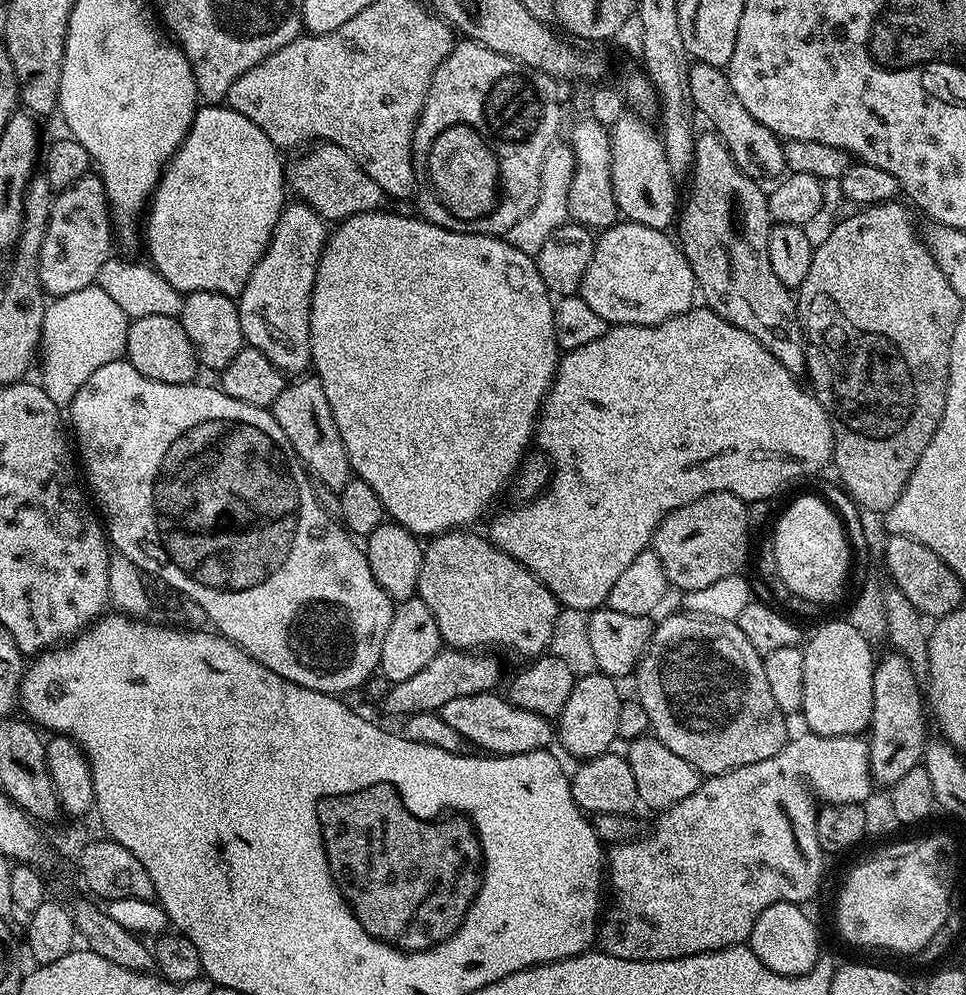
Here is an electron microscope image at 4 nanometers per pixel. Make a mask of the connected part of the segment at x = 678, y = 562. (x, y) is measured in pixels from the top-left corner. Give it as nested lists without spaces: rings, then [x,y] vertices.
[[[711,492],[674,510],[660,521],[650,548],[658,554],[662,570],[666,570],[666,578],[673,589],[680,588],[681,593],[702,590],[702,586],[711,586],[713,582],[718,582],[718,578],[726,578],[743,569],[744,559],[748,556],[748,508],[749,505],[734,494]]]

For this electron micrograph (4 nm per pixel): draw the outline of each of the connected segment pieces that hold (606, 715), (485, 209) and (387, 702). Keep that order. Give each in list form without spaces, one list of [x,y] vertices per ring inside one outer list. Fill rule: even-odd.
[[[592,670],[589,676],[581,675],[577,679],[570,698],[566,698],[566,706],[558,717],[558,744],[577,761],[589,760],[601,756],[617,743],[618,710],[622,703],[622,695],[616,689],[617,681],[605,672]]]
[[[455,124],[438,134],[431,144],[424,165],[431,189],[455,217],[463,220],[485,216],[500,197],[502,168],[499,157],[488,146],[489,141],[468,124]]]
[[[441,650],[437,656],[430,658],[418,674],[402,682],[392,684],[384,696],[382,707],[392,716],[407,718],[419,712],[437,711],[450,698],[466,698],[466,694],[491,692],[500,680],[500,664],[480,650]]]

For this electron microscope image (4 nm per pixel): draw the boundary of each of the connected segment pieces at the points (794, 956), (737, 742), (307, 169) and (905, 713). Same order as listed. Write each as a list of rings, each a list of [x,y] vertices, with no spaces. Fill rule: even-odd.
[[[778,902],[762,910],[754,922],[748,947],[772,973],[783,976],[805,976],[820,960],[822,955],[820,934],[815,922],[804,910],[798,904]]]
[[[679,615],[668,616],[653,627],[644,657],[634,673],[634,696],[646,710],[651,733],[706,776],[765,761],[780,753],[790,739],[790,733],[785,713],[778,710],[777,702],[770,694],[762,653],[750,646],[750,638],[746,638],[731,620]]]
[[[316,142],[308,150],[305,156],[300,156],[293,164],[287,165],[286,184],[291,191],[293,188],[300,195],[297,197],[310,205],[325,222],[339,222],[354,214],[374,212],[383,205],[380,203],[385,203],[386,197],[378,182],[374,182],[374,178],[370,178],[370,174],[366,174],[366,170],[358,166],[354,157],[346,150],[342,150],[342,146]]]
[[[889,652],[876,663],[874,674],[874,710],[868,740],[868,761],[872,778],[877,785],[891,786],[905,774],[910,774],[921,763],[924,755],[926,733],[926,700],[921,681],[913,674],[906,658],[897,652]]]

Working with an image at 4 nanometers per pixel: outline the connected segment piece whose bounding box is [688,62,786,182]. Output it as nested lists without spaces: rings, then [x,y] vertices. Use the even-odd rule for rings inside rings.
[[[693,63],[688,70],[690,80],[690,98],[693,109],[709,120],[711,131],[720,137],[734,162],[746,174],[757,182],[775,181],[786,172],[784,162],[784,144],[779,136],[772,133],[762,122],[755,120],[742,106],[738,94],[734,94],[734,86],[730,86],[725,69],[715,68],[709,64]]]

